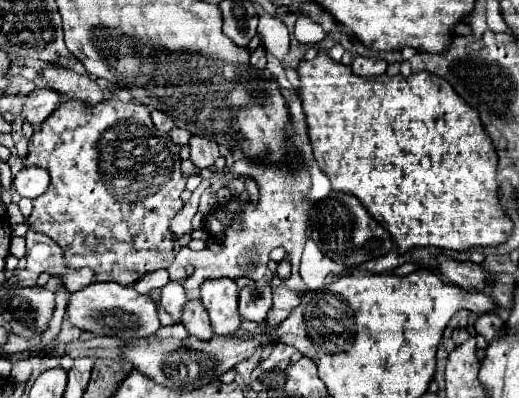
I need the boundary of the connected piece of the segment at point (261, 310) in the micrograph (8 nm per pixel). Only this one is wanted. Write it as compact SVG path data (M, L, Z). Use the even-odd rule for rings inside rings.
M248 285L240 291L240 317L262 323L272 307L270 285Z

